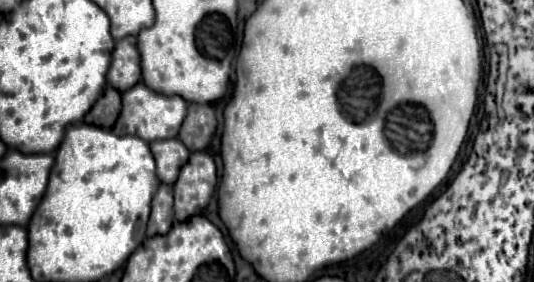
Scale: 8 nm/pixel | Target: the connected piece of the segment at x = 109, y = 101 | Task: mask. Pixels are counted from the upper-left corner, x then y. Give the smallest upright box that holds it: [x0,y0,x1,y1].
[85,87,121,129]

